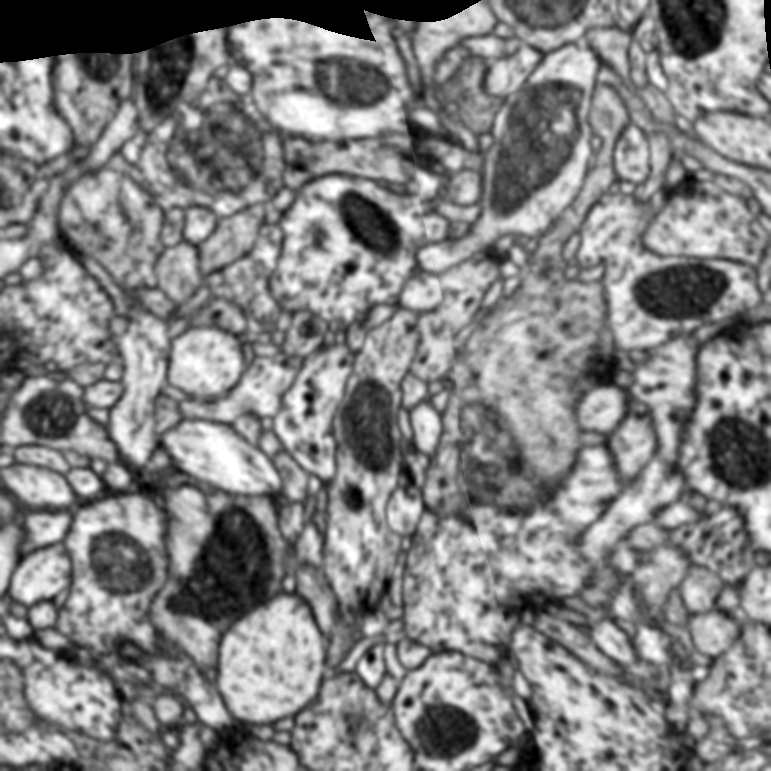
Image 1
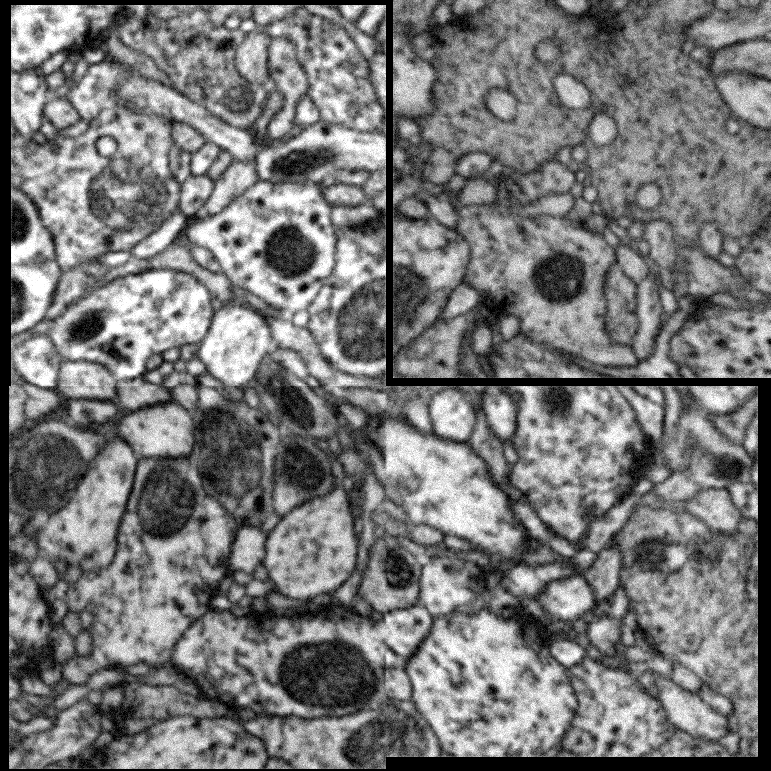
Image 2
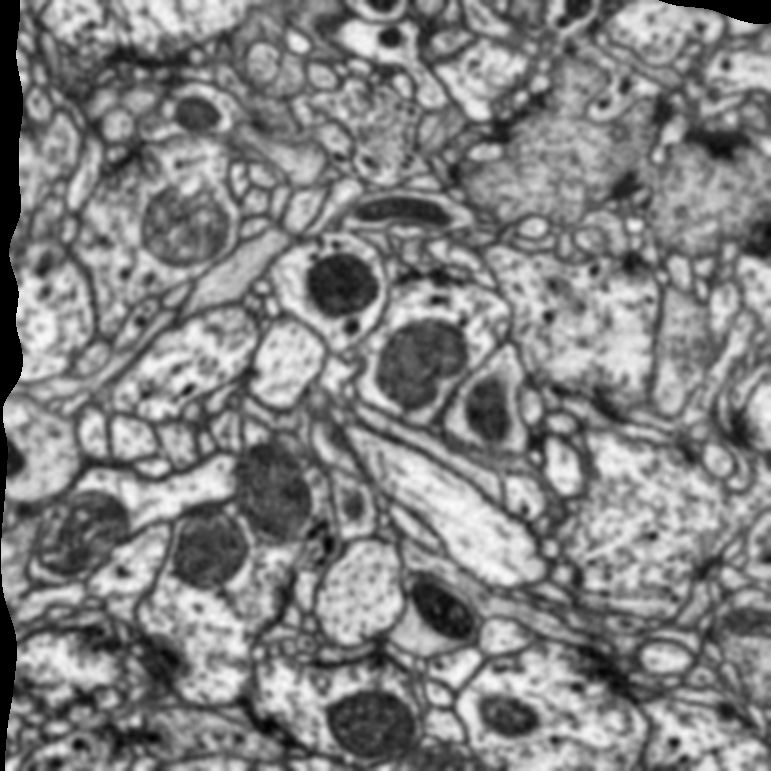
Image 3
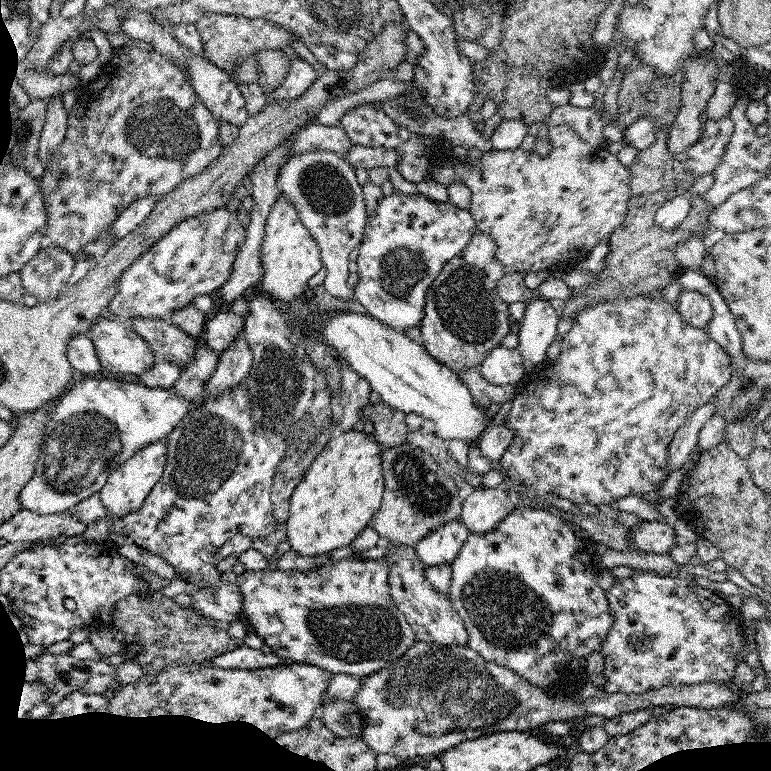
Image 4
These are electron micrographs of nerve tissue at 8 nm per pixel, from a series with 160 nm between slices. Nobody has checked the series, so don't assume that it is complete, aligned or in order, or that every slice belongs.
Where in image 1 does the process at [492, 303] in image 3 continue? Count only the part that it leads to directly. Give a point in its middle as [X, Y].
[306, 418]

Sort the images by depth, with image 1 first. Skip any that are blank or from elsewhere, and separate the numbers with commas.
1, 4, 3, 2

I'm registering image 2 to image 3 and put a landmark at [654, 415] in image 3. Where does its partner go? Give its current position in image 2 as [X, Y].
[596, 349]

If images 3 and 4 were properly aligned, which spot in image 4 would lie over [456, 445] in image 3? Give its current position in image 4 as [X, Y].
[439, 335]

